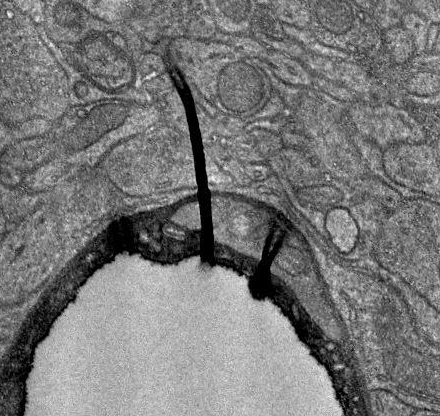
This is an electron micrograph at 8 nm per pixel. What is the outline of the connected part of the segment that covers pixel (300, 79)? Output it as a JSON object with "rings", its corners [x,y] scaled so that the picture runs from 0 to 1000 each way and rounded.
{"rings":[[[620,118],[609,120],[600,139],[586,142],[607,149],[623,178],[643,197],[673,207],[711,209],[711,178],[677,142]]]}

